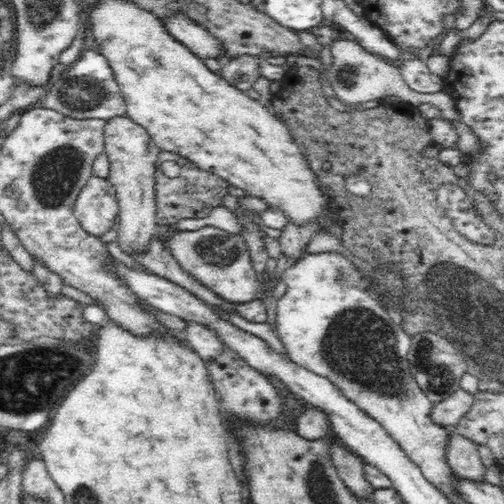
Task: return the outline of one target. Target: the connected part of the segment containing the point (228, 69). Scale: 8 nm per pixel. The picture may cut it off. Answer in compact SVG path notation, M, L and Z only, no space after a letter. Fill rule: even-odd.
M240 55L222 63L218 74L226 82L239 88L240 91L246 92L253 88L252 84L260 78L259 64L262 60L264 59L260 56Z

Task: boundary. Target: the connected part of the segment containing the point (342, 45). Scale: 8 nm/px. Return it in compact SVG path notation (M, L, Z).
M336 36L334 42L330 45L330 52L333 58L333 63L328 69L330 86L338 100L344 105L358 105L368 101L378 101L385 97L396 96L400 101L409 103L414 107L421 104L430 104L441 111L440 118L448 119L448 121L461 121L461 116L455 108L455 103L452 97L446 92L436 92L435 94L421 94L420 92L412 91L408 83L403 79L399 67L381 55L368 52L362 44L356 40L343 39Z

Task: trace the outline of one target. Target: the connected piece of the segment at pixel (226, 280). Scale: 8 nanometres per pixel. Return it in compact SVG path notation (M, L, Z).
M206 226L194 232L180 231L166 244L181 268L206 288L213 290L220 298L234 304L256 300L258 277L251 255L248 254L247 247L240 236Z

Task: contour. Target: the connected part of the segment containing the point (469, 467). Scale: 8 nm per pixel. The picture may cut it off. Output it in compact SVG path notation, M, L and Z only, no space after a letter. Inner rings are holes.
M451 432L446 446L446 460L457 478L484 481L486 467L478 455L478 445L464 436Z

